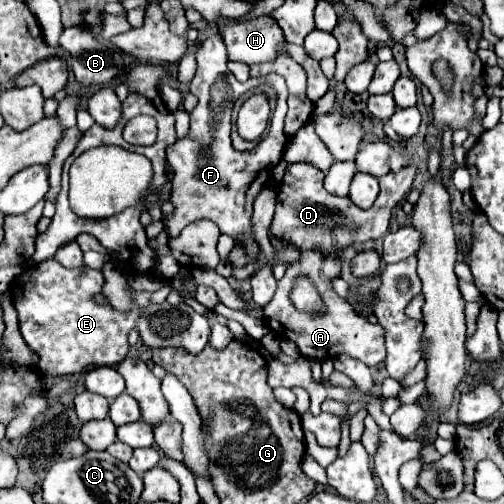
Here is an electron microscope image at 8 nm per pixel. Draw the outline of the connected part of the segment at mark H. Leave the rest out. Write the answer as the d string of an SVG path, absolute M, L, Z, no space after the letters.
M269 15L240 22L230 22L220 16L218 22L228 50L228 60L238 60L244 64L274 60L280 46L286 44L280 26Z

